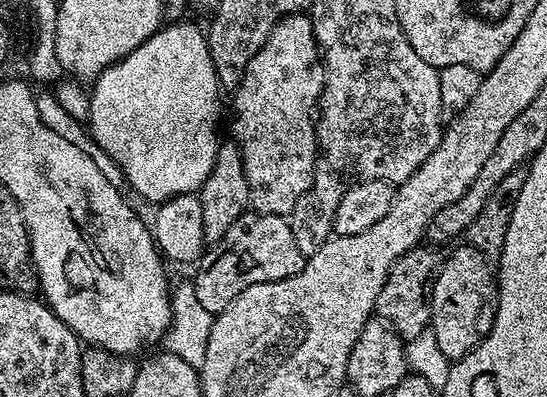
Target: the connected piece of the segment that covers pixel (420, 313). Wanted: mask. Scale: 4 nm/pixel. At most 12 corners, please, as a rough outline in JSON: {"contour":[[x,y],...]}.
{"contour":[[417,247],[396,260],[375,316],[403,342],[432,323],[442,257]]}

